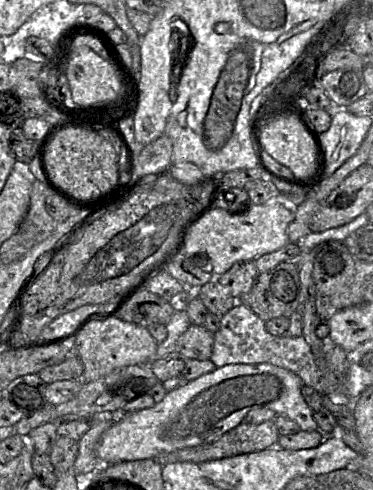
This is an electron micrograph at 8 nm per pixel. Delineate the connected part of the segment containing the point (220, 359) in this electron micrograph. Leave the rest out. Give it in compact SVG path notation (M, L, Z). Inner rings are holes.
M241 302L220 317L220 327L214 332L213 350L210 360L217 368L229 364L269 363L299 376L305 386L317 389L319 369L311 348L300 336L275 336L265 328L265 321Z

